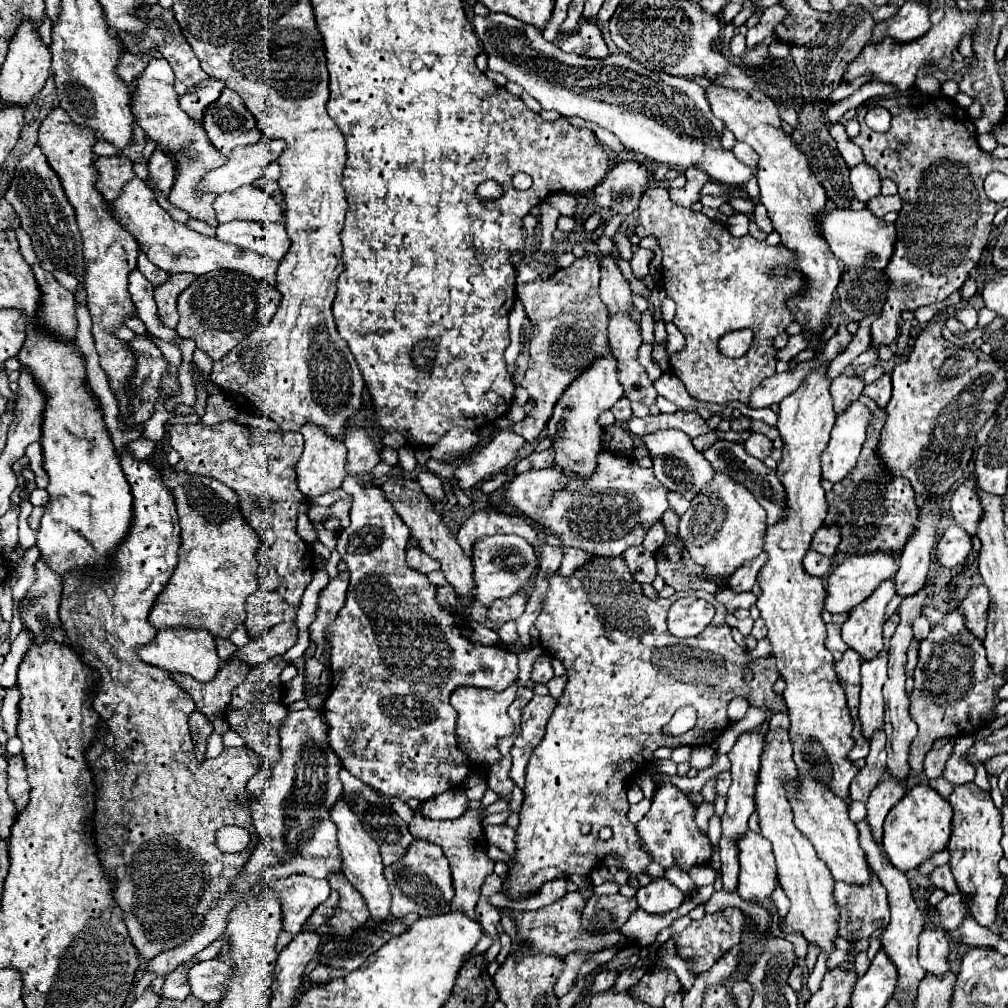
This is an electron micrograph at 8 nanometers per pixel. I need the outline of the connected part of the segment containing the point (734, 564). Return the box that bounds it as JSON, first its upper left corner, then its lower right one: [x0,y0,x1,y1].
[679,474,765,576]

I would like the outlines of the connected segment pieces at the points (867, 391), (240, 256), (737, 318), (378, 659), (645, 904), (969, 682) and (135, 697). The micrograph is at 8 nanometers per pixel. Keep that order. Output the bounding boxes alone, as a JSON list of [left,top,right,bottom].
[[863,374,891,406],[111,178,279,286],[637,186,801,408],[323,422,517,802],[637,876,685,914],[909,612,1005,772],[59,446,263,960]]

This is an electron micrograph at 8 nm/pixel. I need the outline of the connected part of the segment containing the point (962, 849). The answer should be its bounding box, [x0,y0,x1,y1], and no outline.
[947,782,1005,926]

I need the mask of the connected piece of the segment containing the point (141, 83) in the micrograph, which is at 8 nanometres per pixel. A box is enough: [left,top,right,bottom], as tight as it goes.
[133,58,225,226]

